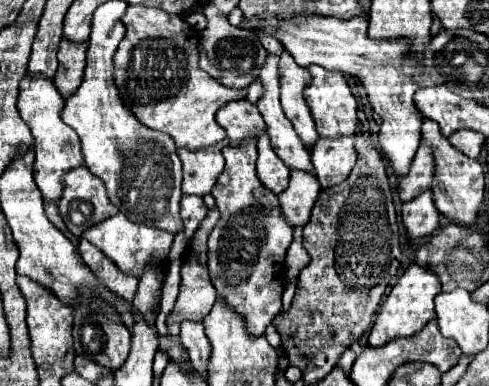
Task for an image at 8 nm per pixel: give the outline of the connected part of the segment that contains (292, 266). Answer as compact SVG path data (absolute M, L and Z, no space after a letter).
M304 227L294 229L294 241L286 253L286 277L288 279L296 279L298 273L310 263L310 255L306 253L302 245L302 229Z

